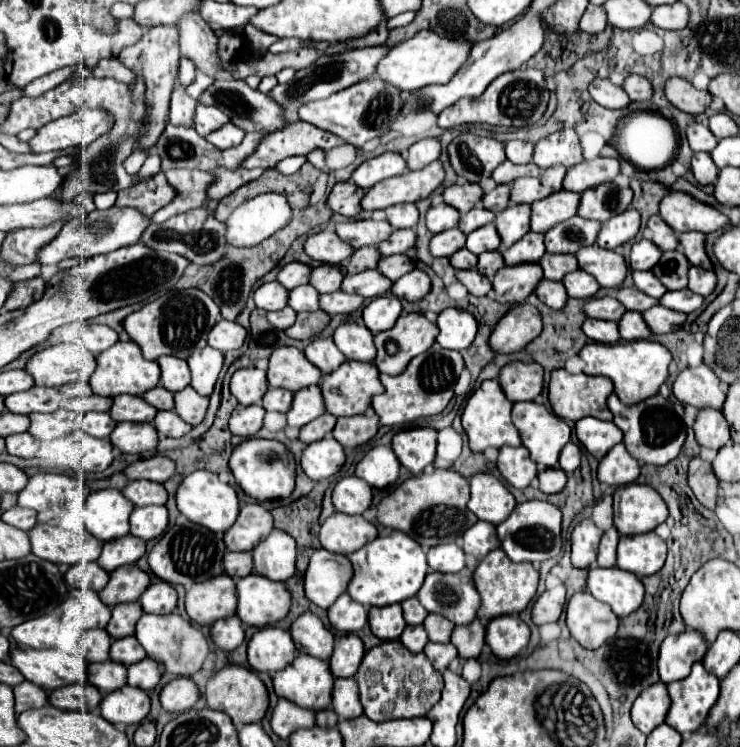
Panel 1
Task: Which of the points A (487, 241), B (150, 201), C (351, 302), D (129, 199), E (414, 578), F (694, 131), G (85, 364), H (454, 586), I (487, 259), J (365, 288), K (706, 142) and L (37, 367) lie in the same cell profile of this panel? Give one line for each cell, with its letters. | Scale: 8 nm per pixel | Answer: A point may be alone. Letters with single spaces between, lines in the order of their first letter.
A
B D
C
E
F K
G L
H
I
J

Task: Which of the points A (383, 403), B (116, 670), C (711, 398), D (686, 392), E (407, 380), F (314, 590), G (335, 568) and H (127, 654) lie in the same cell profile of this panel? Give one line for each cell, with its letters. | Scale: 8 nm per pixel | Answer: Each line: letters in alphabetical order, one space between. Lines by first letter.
A E
B
C D
F G
H

